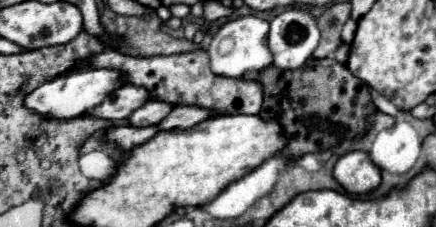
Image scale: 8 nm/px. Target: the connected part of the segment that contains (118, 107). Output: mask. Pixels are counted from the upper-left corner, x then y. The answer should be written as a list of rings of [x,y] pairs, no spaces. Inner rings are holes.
[[[124,85],[116,91],[112,91],[110,95],[106,95],[100,105],[96,105],[88,111],[88,115],[96,117],[96,119],[118,121],[118,119],[126,119],[132,111],[142,107],[142,103],[146,103],[146,101],[148,101],[146,91],[142,91],[142,87]]]

